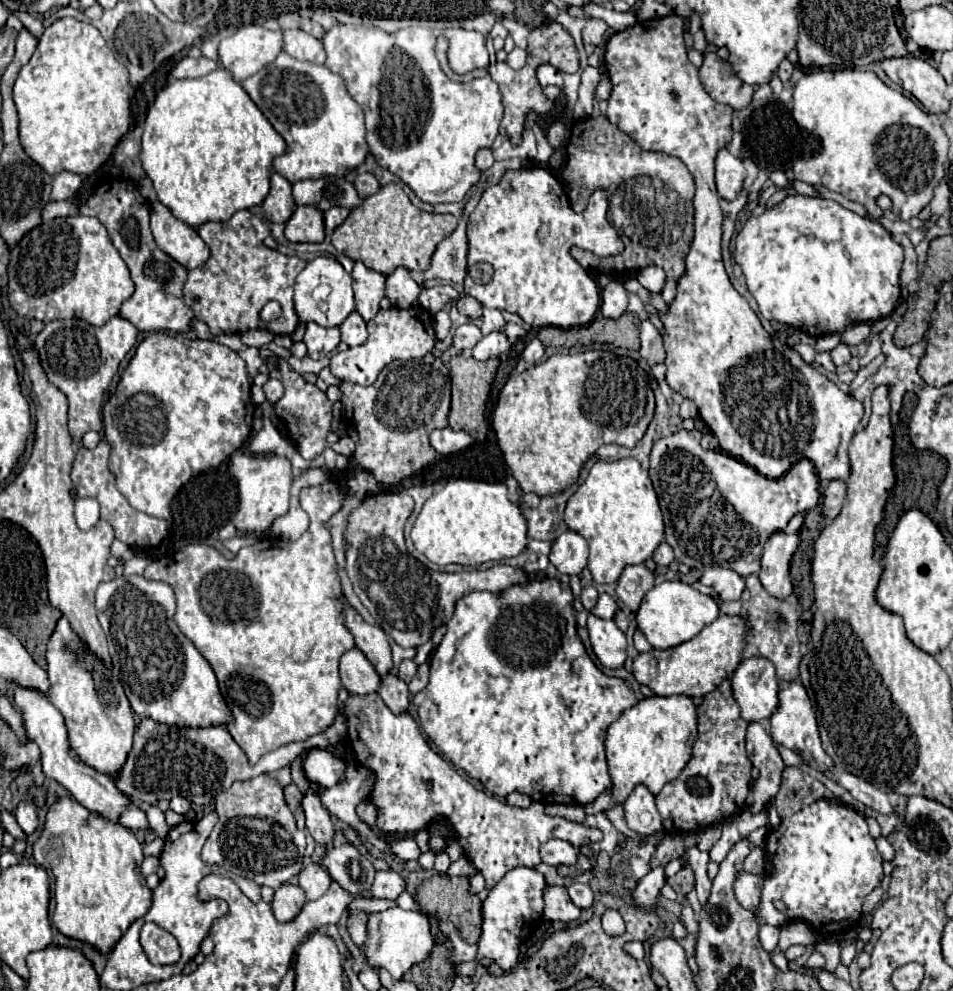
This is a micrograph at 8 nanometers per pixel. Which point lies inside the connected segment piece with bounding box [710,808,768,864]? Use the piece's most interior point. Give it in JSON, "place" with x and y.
{"place":[742,824]}

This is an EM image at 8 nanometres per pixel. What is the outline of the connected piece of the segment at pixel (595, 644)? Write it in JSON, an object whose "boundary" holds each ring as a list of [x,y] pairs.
{"boundary":[[[594,614],[588,616],[588,634],[592,650],[604,668],[622,668],[626,660],[626,636],[614,620],[602,620]]]}

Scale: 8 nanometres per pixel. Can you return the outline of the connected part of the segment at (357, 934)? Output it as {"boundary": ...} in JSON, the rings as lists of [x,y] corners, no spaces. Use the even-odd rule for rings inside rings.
{"boundary":[[[350,910],[348,912],[348,932],[350,932],[350,938],[354,940],[354,944],[358,946],[358,950],[362,952],[364,948],[364,942],[368,938],[368,912],[362,912],[362,910]]]}

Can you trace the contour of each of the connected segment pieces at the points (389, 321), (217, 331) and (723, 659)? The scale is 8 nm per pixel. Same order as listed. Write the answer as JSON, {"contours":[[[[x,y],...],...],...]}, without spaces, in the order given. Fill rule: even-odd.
{"contours":[[[[412,306],[406,310],[400,308],[388,308],[380,310],[374,320],[368,322],[368,340],[358,348],[348,348],[346,352],[338,352],[330,358],[330,372],[340,382],[352,382],[360,386],[370,386],[382,372],[386,364],[392,360],[410,360],[410,358],[422,358],[426,352],[430,352],[436,344],[434,334],[434,320],[422,306]]],[[[240,210],[226,222],[206,222],[198,228],[198,234],[212,254],[202,268],[188,272],[186,304],[198,320],[208,324],[212,336],[244,334],[252,328],[266,328],[272,334],[292,334],[298,324],[292,286],[306,262],[264,246],[264,238],[270,236],[270,226],[250,210]],[[270,300],[280,302],[282,314],[276,320],[264,322],[260,310]]],[[[720,614],[710,626],[706,626],[698,636],[694,636],[688,642],[682,642],[680,646],[658,650],[650,654],[638,654],[632,664],[634,678],[648,686],[656,696],[706,696],[712,692],[728,674],[732,674],[740,664],[740,654],[744,646],[744,634],[746,634],[746,622],[740,616],[726,616]]]]}

